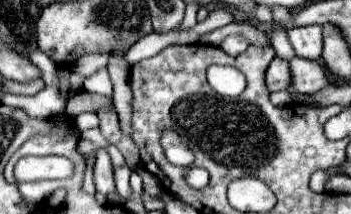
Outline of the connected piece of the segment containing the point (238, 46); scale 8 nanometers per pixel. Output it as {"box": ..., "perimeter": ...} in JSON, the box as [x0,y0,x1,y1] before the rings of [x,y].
{"box":[219,35,247,55],"perimeter":[[[231,35],[229,39],[223,39],[223,43],[219,47],[229,55],[239,55],[247,47],[247,43],[245,43],[245,39],[241,39],[241,35]]]}

